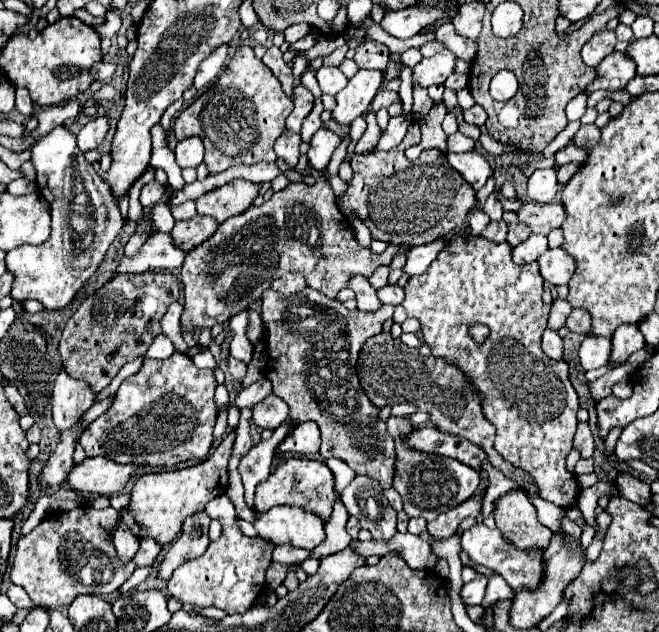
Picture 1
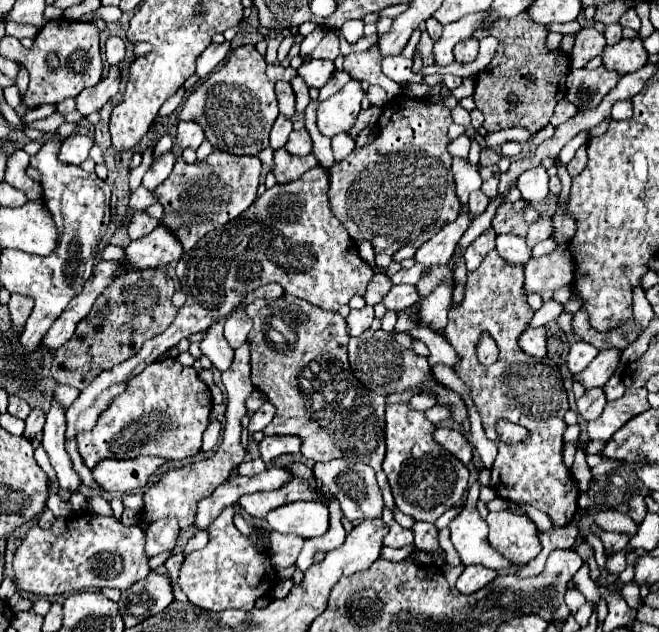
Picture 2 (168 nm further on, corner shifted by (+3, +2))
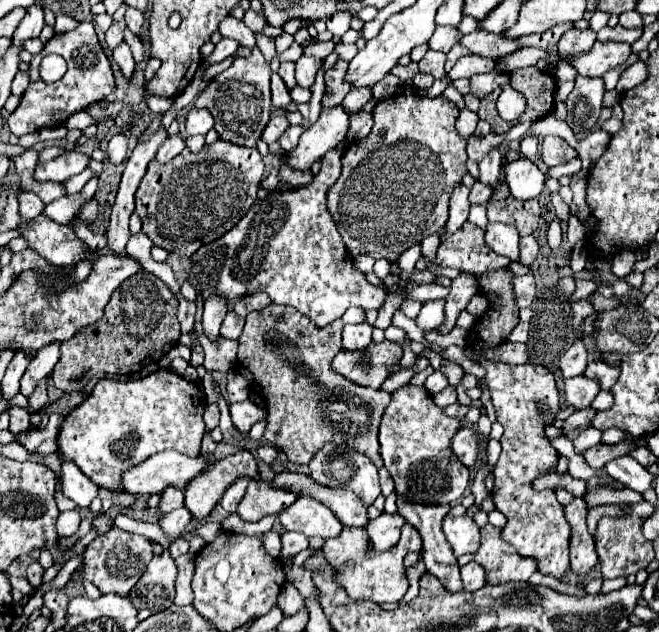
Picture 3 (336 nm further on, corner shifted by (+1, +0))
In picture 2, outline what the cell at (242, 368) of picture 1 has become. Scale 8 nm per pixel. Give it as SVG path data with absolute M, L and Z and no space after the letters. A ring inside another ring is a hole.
M216 322L206 330L204 340L200 342L200 350L202 350L202 354L206 354L212 360L212 364L220 372L228 370L234 362L234 350L222 338L222 322Z

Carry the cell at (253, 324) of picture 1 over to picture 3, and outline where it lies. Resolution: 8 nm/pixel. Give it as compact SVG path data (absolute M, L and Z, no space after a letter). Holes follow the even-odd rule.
M240 450L220 460L214 468L210 468L210 472L206 472L206 476L198 476L198 480L186 488L186 508L192 512L194 520L206 518L220 502L224 490L240 476L258 476L256 458L248 450Z

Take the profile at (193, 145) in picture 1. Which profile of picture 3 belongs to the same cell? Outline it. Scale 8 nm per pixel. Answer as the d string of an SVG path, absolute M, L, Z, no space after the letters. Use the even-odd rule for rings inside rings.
M192 108L186 116L186 132L190 136L194 134L208 134L208 130L214 128L214 118L210 110L206 108Z

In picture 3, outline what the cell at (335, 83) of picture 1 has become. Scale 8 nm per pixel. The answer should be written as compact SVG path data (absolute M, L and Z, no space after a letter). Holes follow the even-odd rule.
M300 56L300 60L296 62L296 82L298 82L298 86L310 88L320 66L322 66L322 60L316 60L312 56Z

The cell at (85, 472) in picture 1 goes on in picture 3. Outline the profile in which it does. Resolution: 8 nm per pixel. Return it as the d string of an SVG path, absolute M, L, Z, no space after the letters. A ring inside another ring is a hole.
M164 450L142 464L126 470L122 474L124 490L130 494L162 494L168 486L174 486L176 490L184 490L188 482L202 472L208 470L212 460L196 456L188 458L184 454L178 454L174 450Z

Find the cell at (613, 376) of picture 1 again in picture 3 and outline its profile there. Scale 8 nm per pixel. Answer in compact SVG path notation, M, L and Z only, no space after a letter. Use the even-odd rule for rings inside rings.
M584 408L582 412L574 412L568 420L564 420L564 424L562 424L562 436L568 436L572 430L586 428L590 424L590 420L594 418L594 414L596 414L594 408Z

